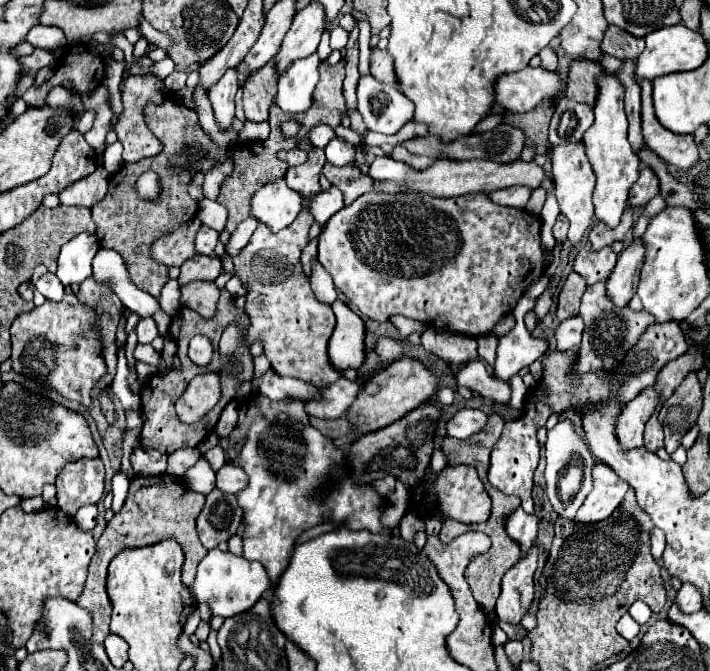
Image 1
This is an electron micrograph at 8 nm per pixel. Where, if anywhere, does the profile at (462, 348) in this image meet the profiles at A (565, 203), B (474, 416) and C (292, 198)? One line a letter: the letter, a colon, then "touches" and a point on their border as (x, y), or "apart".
A: apart
B: apart
C: apart

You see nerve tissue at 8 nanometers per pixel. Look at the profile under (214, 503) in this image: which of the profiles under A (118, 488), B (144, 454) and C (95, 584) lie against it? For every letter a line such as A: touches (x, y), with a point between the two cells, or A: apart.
A: apart
B: apart
C: touches (195, 526)

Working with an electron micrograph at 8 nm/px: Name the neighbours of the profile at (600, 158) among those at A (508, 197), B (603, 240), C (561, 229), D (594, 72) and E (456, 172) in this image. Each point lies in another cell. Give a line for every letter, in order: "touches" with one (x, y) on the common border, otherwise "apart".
A: apart
B: touches (619, 222)
C: apart
D: touches (599, 88)
E: apart

